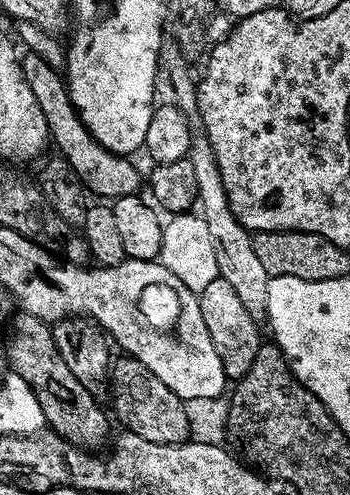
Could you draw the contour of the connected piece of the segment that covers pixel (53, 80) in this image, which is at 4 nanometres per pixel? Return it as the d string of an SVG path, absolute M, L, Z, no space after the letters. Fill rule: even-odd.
M25 53L20 56L21 68L23 69L23 77L27 81L27 85L31 85L31 93L35 93L35 101L39 101L39 109L43 109L43 117L47 117L47 129L49 130L49 137L52 146L57 146L59 150L60 158L66 159L71 165L71 169L81 178L82 184L90 192L93 191L105 201L117 201L120 200L123 195L136 195L138 194L139 188L142 186L143 175L137 172L137 167L132 162L134 161L129 157L122 157L116 155L114 151L108 151L106 147L100 147L98 143L93 140L92 133L87 130L81 124L81 118L77 116L77 110L73 108L73 102L69 100L69 89L62 76L55 70L47 61L43 61L43 57L34 55L32 53Z

